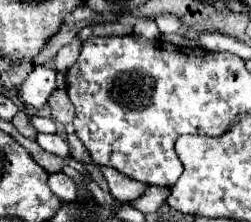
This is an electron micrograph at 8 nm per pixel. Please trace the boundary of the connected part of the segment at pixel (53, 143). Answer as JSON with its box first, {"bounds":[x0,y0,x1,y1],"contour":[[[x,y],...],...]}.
{"bounds":[36,134,72,158],"contour":[[[38,134],[38,136],[36,136],[36,142],[40,144],[42,150],[56,154],[56,156],[60,156],[60,158],[72,158],[70,146],[68,146],[64,140],[60,140],[60,138],[64,138],[64,136],[60,136],[60,134],[56,134],[56,136]]]}

